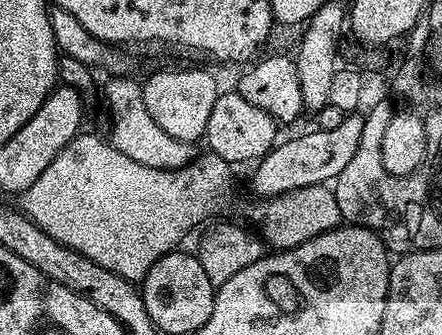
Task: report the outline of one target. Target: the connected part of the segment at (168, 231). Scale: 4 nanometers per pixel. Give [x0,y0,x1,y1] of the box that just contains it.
[21,134,218,282]

